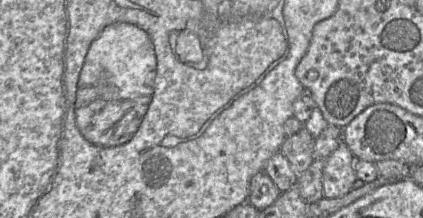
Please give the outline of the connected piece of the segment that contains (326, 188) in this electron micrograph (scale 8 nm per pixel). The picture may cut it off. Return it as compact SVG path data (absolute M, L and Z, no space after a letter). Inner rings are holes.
M344 142L325 160L322 178L324 198L341 198L353 189L357 181L355 161Z

